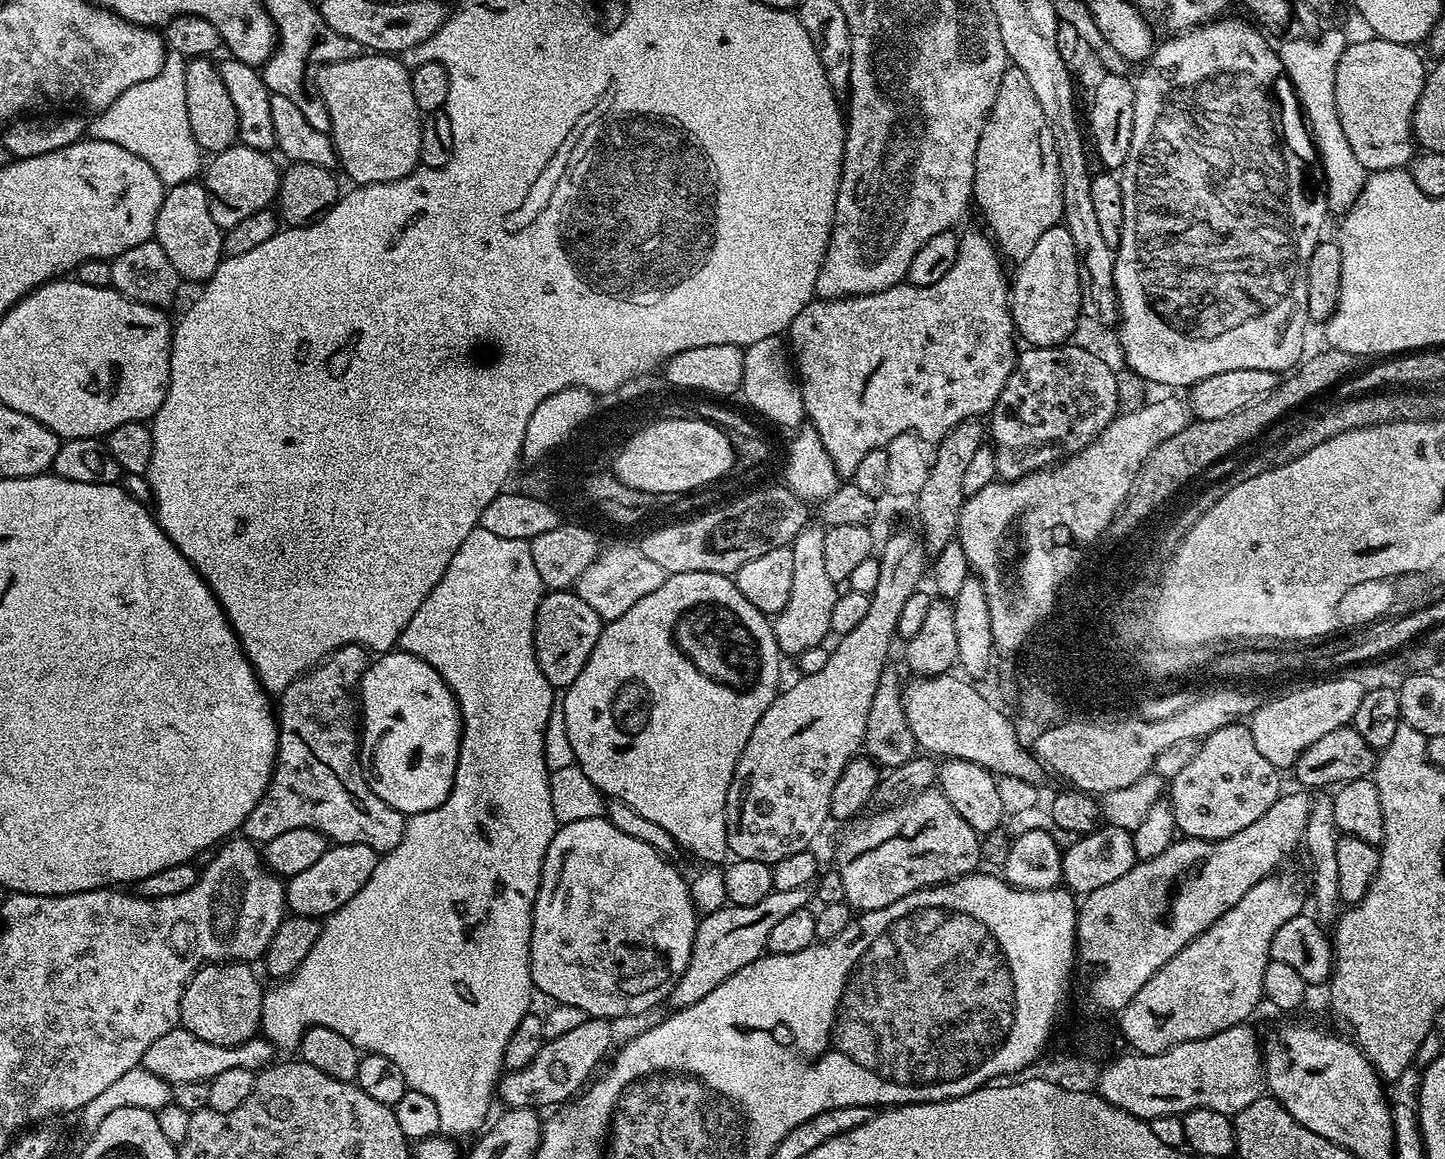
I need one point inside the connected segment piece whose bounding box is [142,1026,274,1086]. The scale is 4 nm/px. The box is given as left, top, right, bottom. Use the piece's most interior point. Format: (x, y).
(178, 1057)

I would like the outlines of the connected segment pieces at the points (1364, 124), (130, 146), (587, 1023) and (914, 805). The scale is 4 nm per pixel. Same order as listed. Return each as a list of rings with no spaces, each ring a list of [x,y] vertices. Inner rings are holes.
[[[1379,38],[1349,43],[1342,58],[1338,58],[1334,78],[1334,102],[1337,103],[1338,119],[1342,122],[1343,133],[1350,142],[1355,157],[1361,162],[1368,174],[1390,170],[1407,169],[1417,155],[1418,145],[1412,134],[1412,115],[1418,106],[1418,98],[1424,92],[1426,64],[1407,44],[1390,42]]]
[[[168,52],[154,78],[130,86],[111,106],[95,113],[86,128],[91,139],[114,142],[114,146],[123,146],[130,154],[138,154],[142,162],[150,162],[150,170],[158,174],[165,186],[196,180],[202,172],[202,150],[186,115],[185,63],[186,57],[182,54]]]
[[[585,1018],[582,1026],[577,1026],[575,1030],[569,1030],[553,1040],[545,1040],[542,1050],[534,1054],[534,1062],[530,1062],[530,1066],[522,1066],[522,1070],[513,1072],[505,1071],[501,1075],[498,1085],[499,1099],[501,1096],[508,1108],[537,1110],[552,1110],[571,1101],[605,1063],[604,1055],[613,1051],[612,1028],[608,1024],[611,1023],[604,1018]]]
[[[938,790],[917,792],[915,796],[880,811],[884,812],[846,833],[836,848],[834,871],[842,878],[848,907],[857,913],[882,910],[882,906],[890,906],[890,902],[898,902],[898,898],[906,898],[906,894],[949,883],[959,876],[971,876],[981,867],[981,833],[975,832],[970,822],[966,822],[966,818],[962,818]]]

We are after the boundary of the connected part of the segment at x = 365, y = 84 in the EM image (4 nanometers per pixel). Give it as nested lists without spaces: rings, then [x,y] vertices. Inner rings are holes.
[[[361,54],[342,62],[325,64],[314,79],[321,98],[326,102],[326,110],[330,110],[330,135],[339,167],[344,167],[353,185],[394,182],[416,171],[422,146],[422,113],[418,102],[414,102],[414,90],[410,87],[412,74],[403,59],[392,54]]]

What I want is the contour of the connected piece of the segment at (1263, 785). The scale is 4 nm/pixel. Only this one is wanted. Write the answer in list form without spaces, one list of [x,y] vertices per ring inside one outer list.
[[[1244,722],[1220,727],[1212,735],[1205,737],[1186,766],[1171,779],[1168,800],[1172,805],[1177,829],[1189,839],[1225,840],[1230,834],[1256,822],[1281,795],[1279,769],[1258,753],[1251,727]]]

